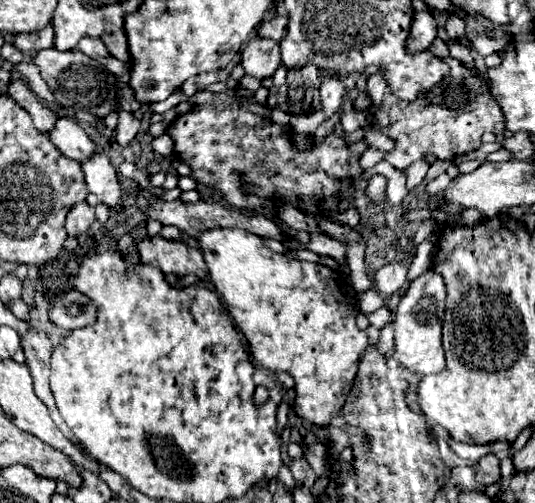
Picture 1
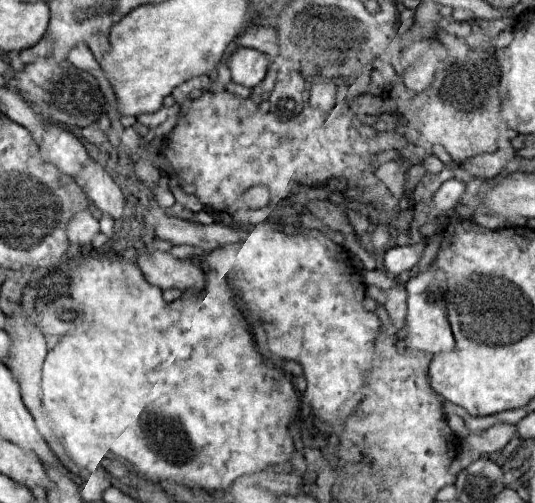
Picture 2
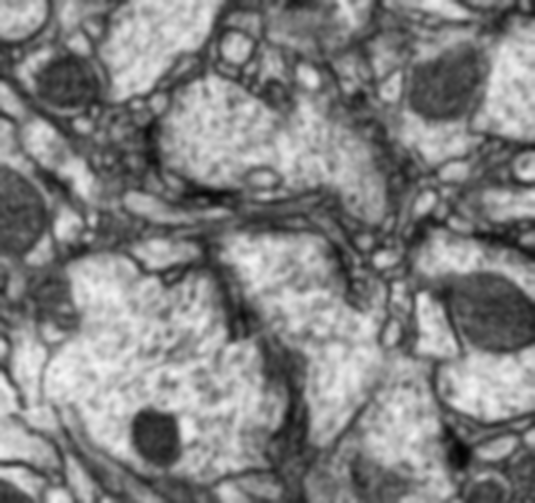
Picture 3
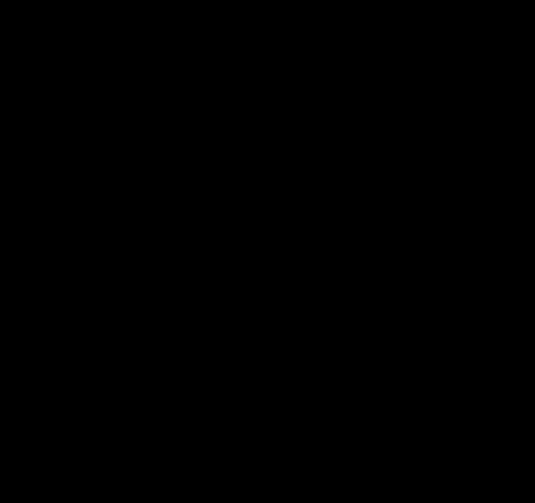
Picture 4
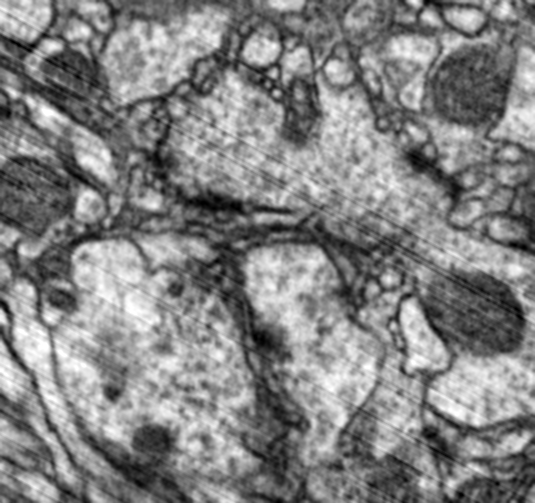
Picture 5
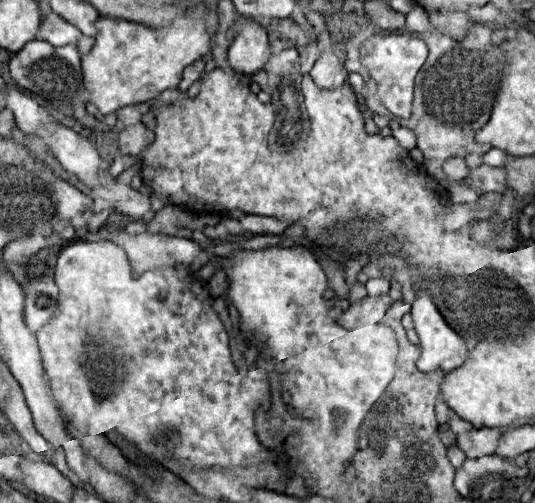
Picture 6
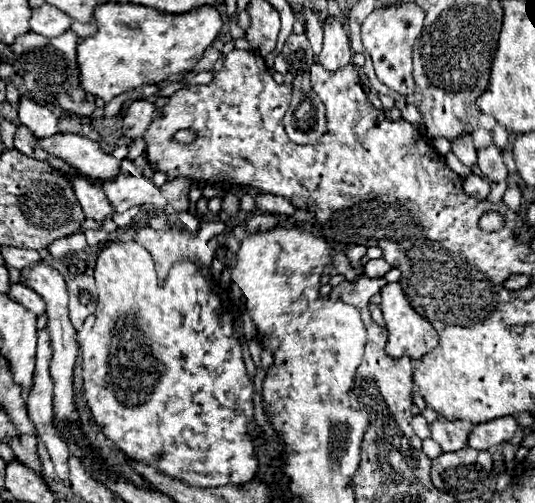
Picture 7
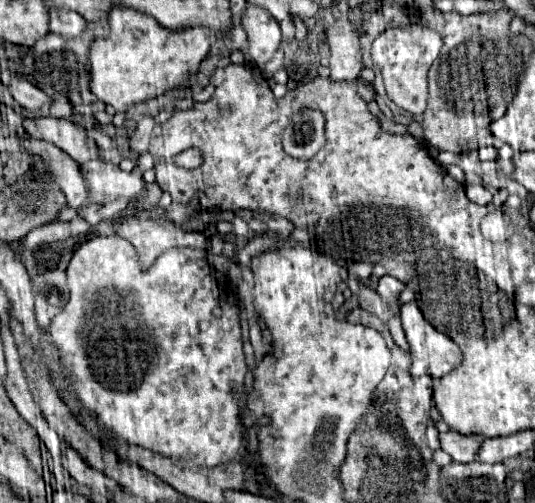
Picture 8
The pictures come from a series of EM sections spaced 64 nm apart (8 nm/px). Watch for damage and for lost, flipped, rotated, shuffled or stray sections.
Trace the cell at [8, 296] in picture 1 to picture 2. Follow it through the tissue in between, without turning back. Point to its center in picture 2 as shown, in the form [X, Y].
[11, 291]

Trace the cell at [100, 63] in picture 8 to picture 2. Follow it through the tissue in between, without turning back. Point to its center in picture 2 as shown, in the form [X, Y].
[159, 45]

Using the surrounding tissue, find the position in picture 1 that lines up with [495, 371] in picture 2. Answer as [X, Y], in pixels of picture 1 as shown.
[487, 399]

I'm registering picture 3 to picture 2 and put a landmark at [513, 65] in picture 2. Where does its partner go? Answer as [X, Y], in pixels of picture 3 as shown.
[490, 67]

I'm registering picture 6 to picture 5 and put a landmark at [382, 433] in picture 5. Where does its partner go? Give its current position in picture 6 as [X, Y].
[395, 428]

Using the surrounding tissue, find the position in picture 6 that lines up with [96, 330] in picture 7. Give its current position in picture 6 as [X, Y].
[56, 332]

